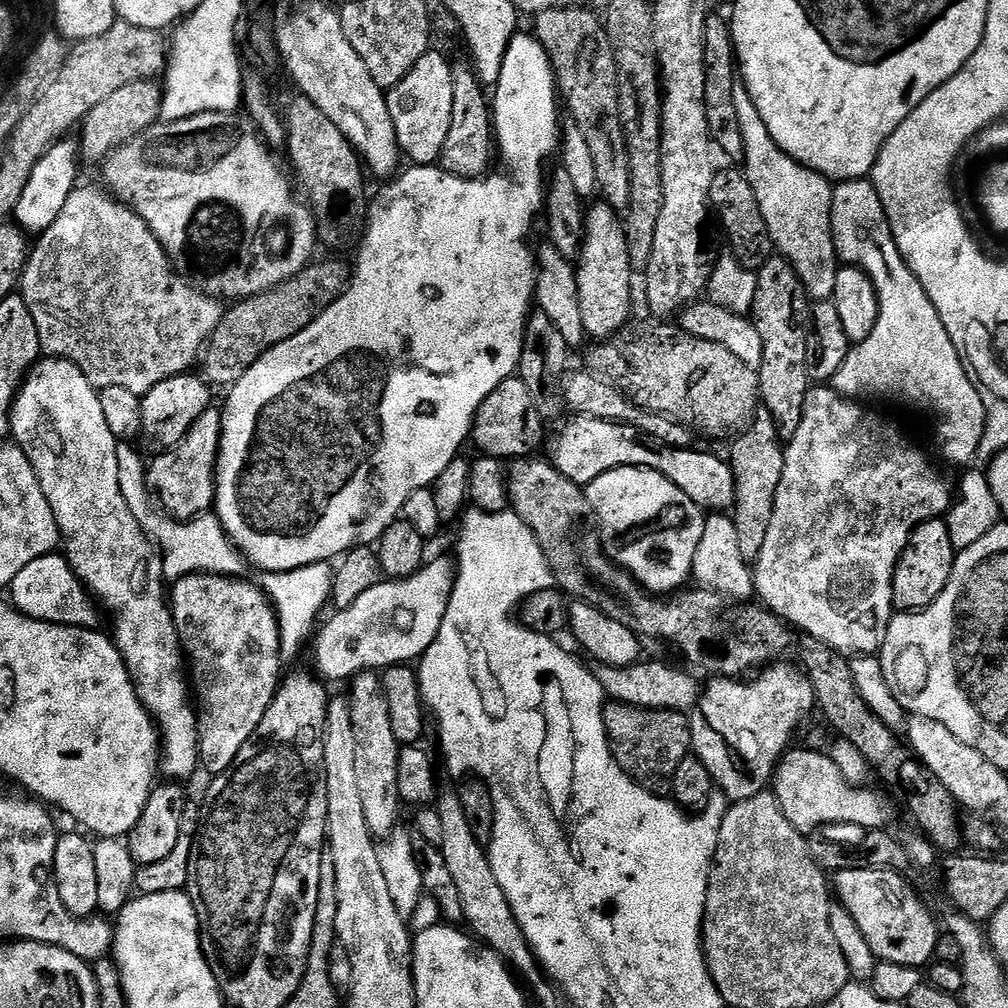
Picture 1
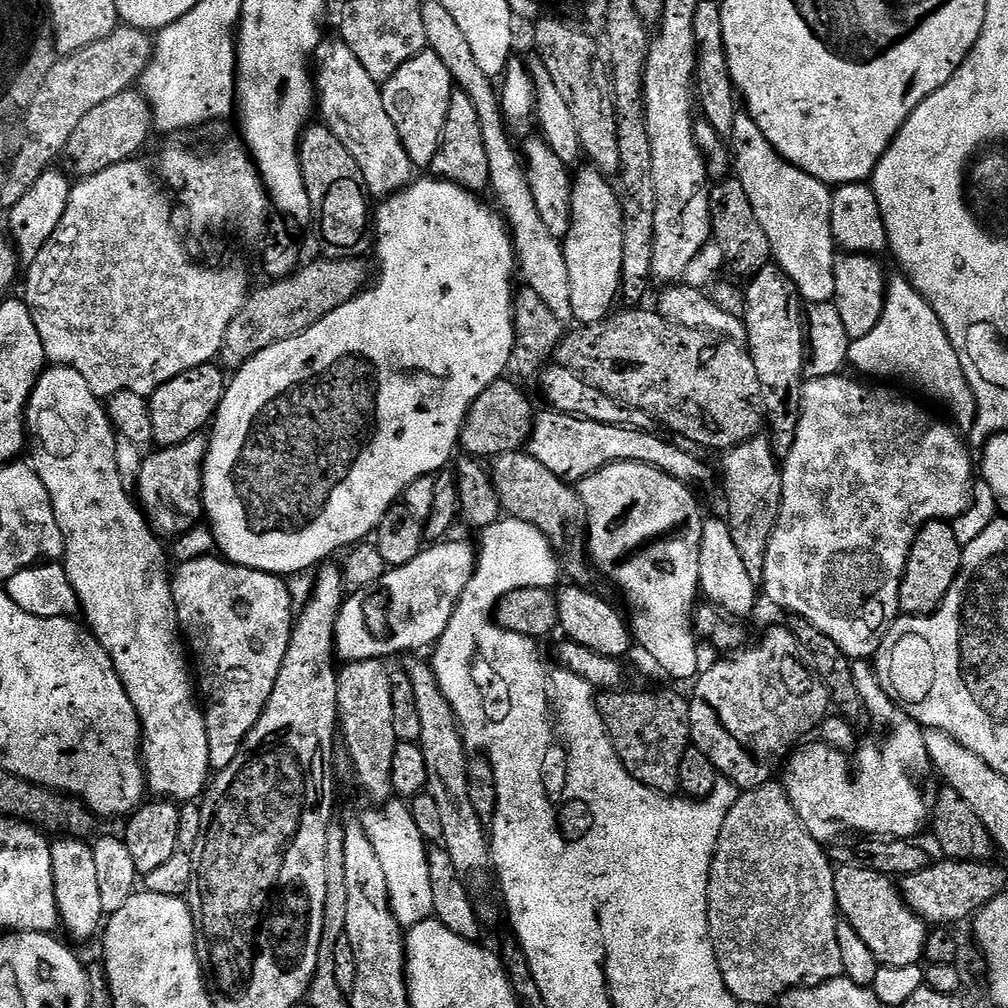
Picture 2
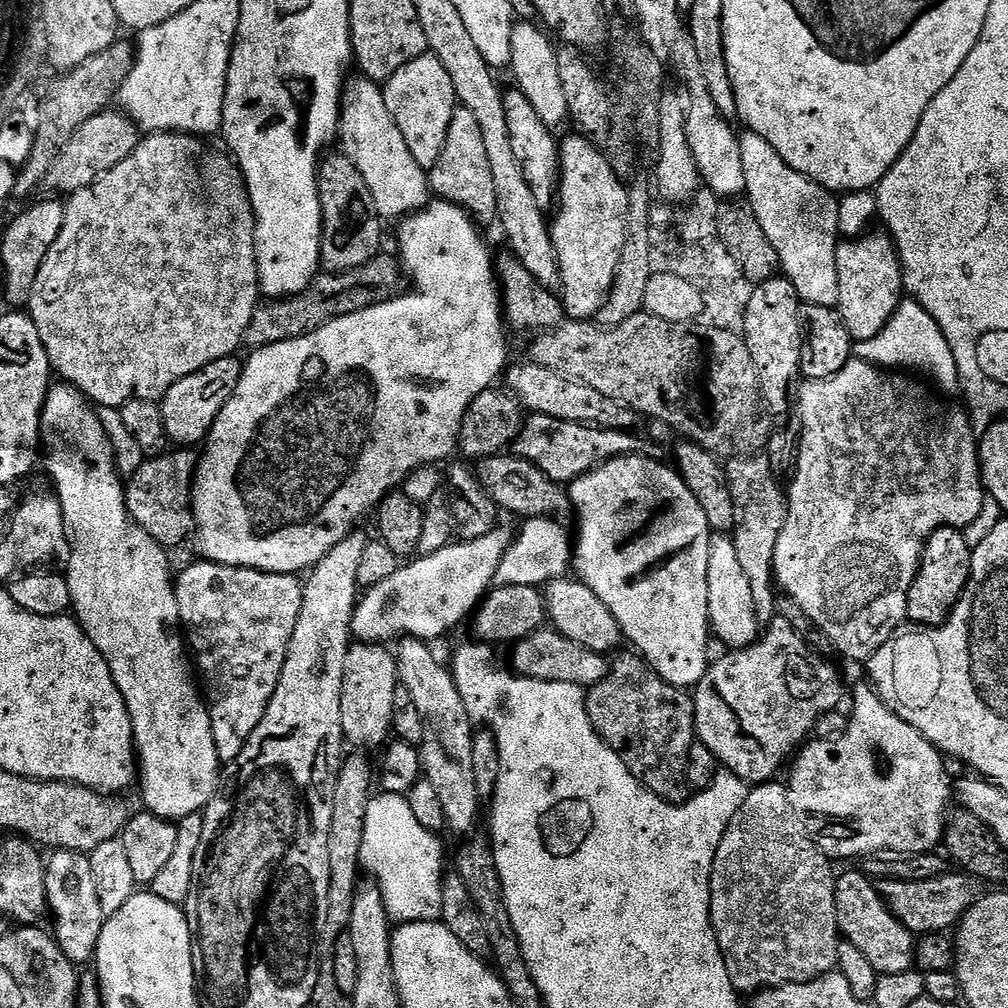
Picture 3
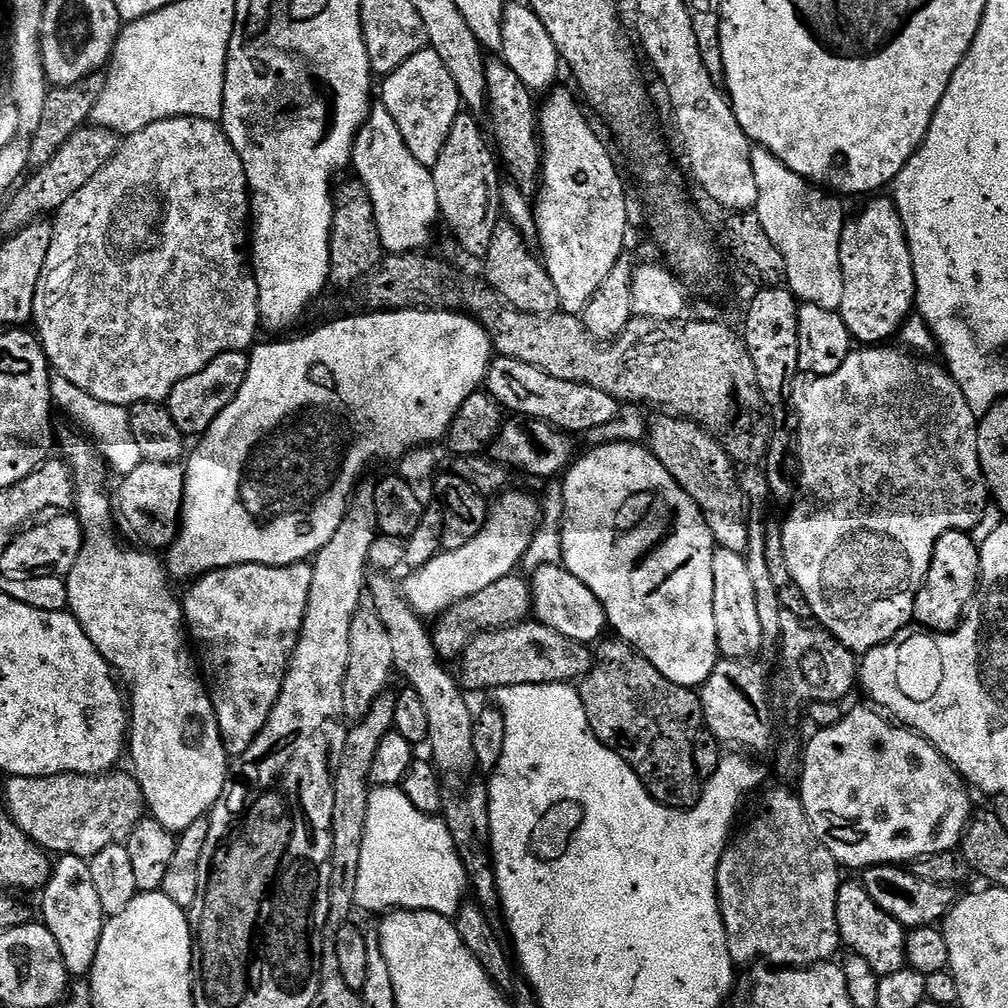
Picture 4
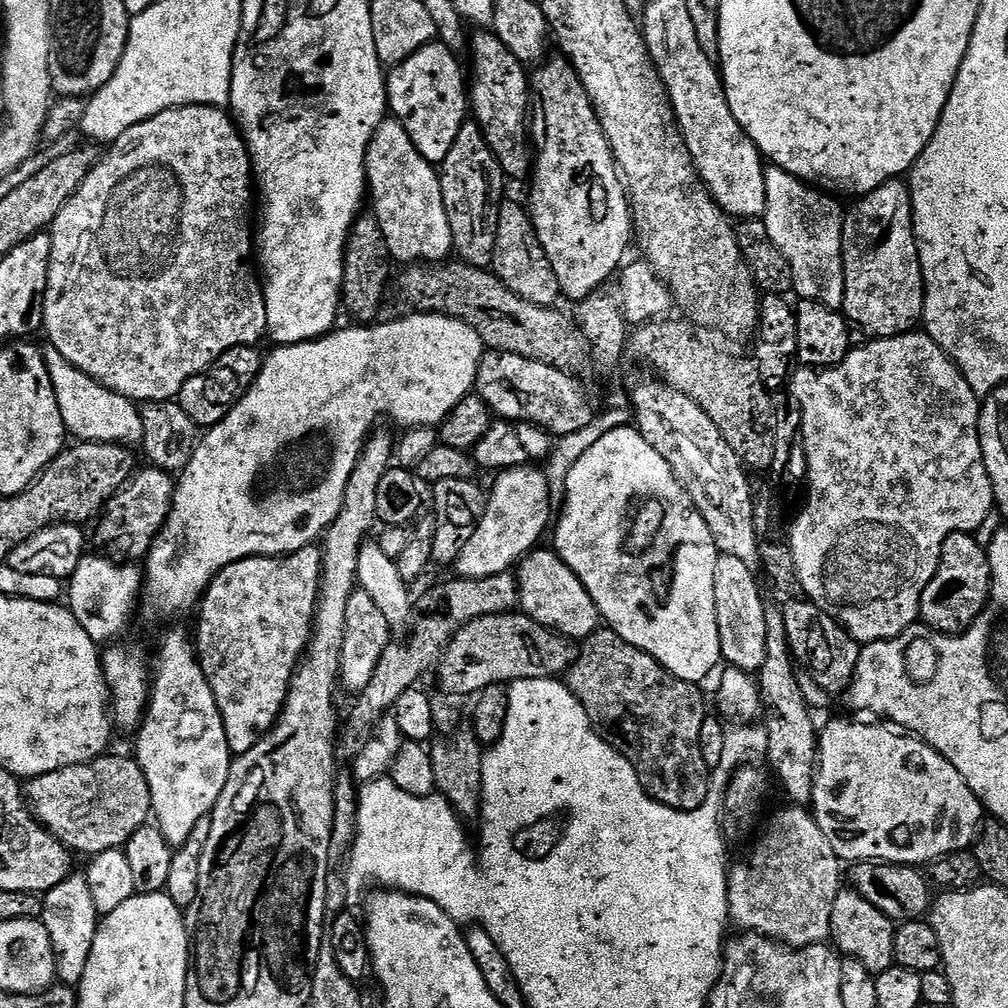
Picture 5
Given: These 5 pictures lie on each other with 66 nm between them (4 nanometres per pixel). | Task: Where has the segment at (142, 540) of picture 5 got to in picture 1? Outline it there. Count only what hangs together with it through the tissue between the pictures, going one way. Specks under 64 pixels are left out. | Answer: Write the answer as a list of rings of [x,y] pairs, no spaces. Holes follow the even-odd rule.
[[[210,406],[200,416],[195,426],[186,434],[180,447],[153,455],[152,465],[147,465],[146,479],[149,489],[158,501],[159,507],[177,522],[187,522],[198,516],[211,513],[216,503],[216,459],[220,453],[220,435],[224,429],[222,412],[219,407]]]

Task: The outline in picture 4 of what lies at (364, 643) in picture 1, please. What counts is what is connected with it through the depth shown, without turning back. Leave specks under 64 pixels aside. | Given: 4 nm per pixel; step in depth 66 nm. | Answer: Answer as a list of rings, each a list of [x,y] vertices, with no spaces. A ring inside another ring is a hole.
[[[505,491],[489,507],[487,522],[473,540],[466,542],[466,546],[456,552],[441,551],[440,555],[426,562],[424,568],[407,573],[408,577],[402,580],[402,591],[404,599],[417,616],[439,617],[440,613],[454,606],[462,598],[478,594],[478,590],[498,582],[498,578],[513,575],[521,567],[526,550],[541,523],[542,508],[540,512],[539,502],[530,493],[512,491]]]

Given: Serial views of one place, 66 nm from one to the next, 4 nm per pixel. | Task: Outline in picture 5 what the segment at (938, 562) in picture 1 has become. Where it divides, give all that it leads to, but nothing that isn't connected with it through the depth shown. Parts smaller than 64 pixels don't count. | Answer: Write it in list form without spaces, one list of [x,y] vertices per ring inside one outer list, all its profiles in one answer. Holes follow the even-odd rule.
[[[955,532],[942,542],[940,565],[930,578],[926,590],[922,590],[920,620],[933,632],[959,634],[980,617],[980,611],[988,604],[992,585],[990,562],[986,548],[976,541],[975,535]]]

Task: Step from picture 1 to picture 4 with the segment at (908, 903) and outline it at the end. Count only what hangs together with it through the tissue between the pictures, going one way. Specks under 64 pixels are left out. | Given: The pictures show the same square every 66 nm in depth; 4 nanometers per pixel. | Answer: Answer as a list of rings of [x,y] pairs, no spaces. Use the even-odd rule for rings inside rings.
[[[845,879],[841,883],[838,890],[838,902],[836,903],[836,921],[838,922],[838,930],[840,931],[840,943],[849,953],[866,958],[866,962],[870,962],[870,970],[874,970],[874,974],[878,977],[886,974],[894,974],[898,970],[902,970],[906,966],[906,930],[894,918],[890,918],[890,914],[886,914],[886,910],[882,910],[878,906],[878,902],[874,902],[874,898],[870,898],[870,894],[866,894],[863,883]]]

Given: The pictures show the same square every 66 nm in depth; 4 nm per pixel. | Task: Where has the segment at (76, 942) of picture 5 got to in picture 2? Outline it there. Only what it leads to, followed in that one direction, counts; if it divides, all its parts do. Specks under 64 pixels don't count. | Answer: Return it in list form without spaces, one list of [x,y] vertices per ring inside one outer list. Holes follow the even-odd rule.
[[[60,838],[52,844],[52,869],[54,870],[54,894],[60,911],[60,923],[63,931],[68,931],[76,940],[88,940],[101,931],[106,920],[102,910],[102,901],[98,890],[98,873],[94,863],[92,844],[80,838]]]

